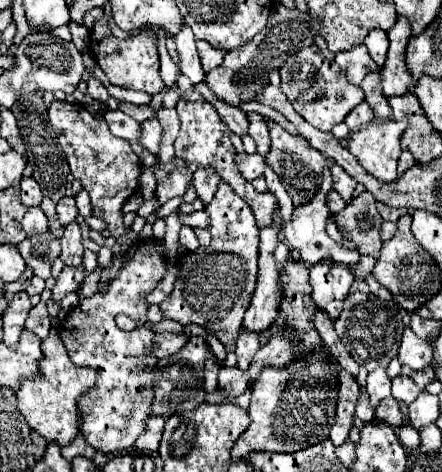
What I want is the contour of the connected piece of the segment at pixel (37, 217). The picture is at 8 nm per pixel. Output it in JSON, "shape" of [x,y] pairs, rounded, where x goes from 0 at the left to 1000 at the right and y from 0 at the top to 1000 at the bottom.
{"shape":[[[75,436],[57,449],[52,458],[52,487],[61,496],[84,496],[84,492],[102,492],[106,487],[106,458],[93,445],[93,436]]]}

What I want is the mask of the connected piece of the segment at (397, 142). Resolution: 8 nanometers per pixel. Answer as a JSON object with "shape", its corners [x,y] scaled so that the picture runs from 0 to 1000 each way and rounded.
{"shape":[[[853,254],[785,292],[785,318],[812,347],[867,386],[898,377],[898,339],[907,322],[907,280],[921,254]]]}

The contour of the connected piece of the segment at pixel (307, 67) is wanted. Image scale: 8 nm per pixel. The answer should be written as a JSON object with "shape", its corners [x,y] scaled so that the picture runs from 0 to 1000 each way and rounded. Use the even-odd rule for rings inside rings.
{"shape":[[[704,93],[699,102],[686,102],[667,119],[658,119],[631,148],[636,157],[636,195],[645,195],[649,212],[663,220],[663,229],[713,271],[722,275],[749,275],[758,263],[776,258],[781,246],[826,212],[812,182],[790,178],[781,153],[762,144],[753,127],[740,127],[731,110]],[[704,153],[704,157],[699,157]],[[713,203],[722,212],[713,212]]]}

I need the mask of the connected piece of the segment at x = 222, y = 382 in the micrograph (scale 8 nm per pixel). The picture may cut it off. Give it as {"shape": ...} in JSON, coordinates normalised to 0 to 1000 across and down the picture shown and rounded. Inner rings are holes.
{"shape":[[[505,775],[495,784],[495,801],[491,801],[491,822],[509,826],[514,839],[541,839],[550,831],[559,831],[563,822],[563,792],[536,775]]]}

